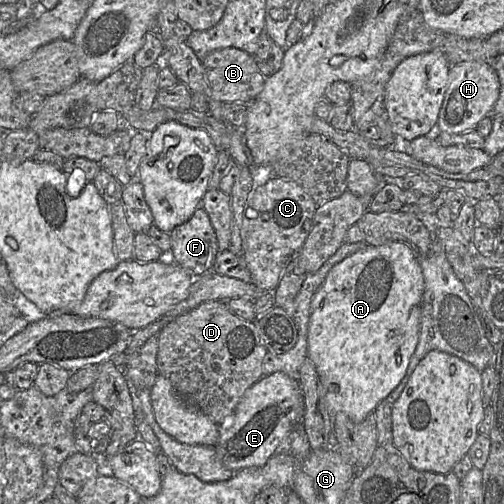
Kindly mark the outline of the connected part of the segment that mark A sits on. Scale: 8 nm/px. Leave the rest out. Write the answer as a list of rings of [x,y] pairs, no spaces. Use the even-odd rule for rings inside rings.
[[[399,241],[389,242],[380,246],[367,245],[331,268],[311,300],[307,344],[307,357],[316,368],[323,388],[323,399],[331,416],[334,416],[338,412],[344,412],[354,422],[362,422],[370,413],[374,413],[377,405],[385,400],[402,381],[419,341],[421,301],[424,287],[425,282],[420,266],[420,256],[410,246]]]

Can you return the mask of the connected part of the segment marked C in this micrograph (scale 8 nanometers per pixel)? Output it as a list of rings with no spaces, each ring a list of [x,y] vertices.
[[[271,177],[248,195],[241,227],[243,256],[252,282],[263,291],[274,291],[290,261],[300,252],[310,230],[317,205],[295,181]]]

